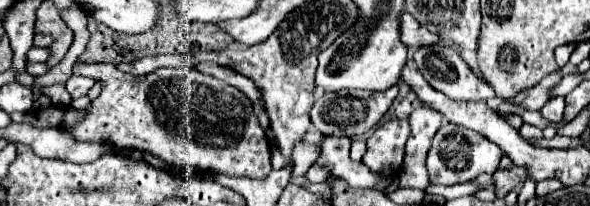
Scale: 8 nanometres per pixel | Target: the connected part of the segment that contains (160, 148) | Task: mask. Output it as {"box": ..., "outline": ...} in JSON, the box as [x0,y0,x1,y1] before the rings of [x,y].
{"box":[62,63,272,179],"outline":[[[75,63],[73,74],[94,77],[104,81],[100,101],[92,101],[86,109],[84,119],[72,129],[62,129],[72,135],[76,141],[102,143],[118,149],[136,149],[142,153],[152,153],[160,157],[174,169],[198,169],[208,173],[222,173],[228,177],[248,177],[248,179],[266,179],[272,171],[270,165],[270,147],[266,133],[260,129],[258,117],[252,111],[252,101],[238,91],[236,87],[218,81],[210,75],[204,75],[196,67],[180,69],[158,69],[144,77],[134,77],[122,73],[112,63]]]}

